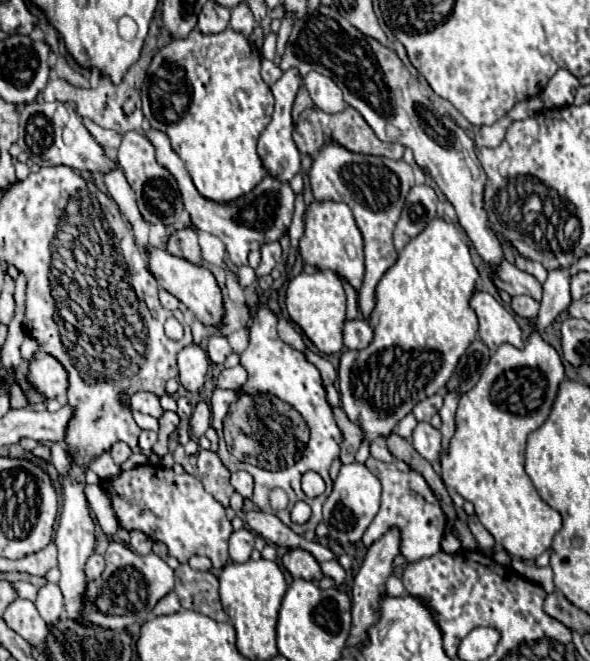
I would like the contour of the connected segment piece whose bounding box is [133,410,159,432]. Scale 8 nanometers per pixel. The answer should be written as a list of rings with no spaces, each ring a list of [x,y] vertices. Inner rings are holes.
[[[133,410],[133,417],[138,426],[143,430],[152,430],[157,432],[159,423],[156,418],[149,415],[144,415],[136,410]]]

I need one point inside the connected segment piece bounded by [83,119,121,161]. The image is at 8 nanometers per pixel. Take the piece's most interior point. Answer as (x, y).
(110, 140)

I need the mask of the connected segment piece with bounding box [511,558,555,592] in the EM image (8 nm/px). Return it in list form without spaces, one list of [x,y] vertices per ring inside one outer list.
[[[515,558],[515,560],[511,562],[511,566],[513,566],[513,570],[515,570],[517,574],[521,574],[523,578],[527,578],[527,580],[539,584],[541,588],[545,588],[545,592],[553,592],[553,590],[555,590],[555,584],[553,584],[553,570],[551,570],[549,566],[547,566],[547,568],[529,566],[529,564],[525,564],[525,562],[519,560],[519,558]]]

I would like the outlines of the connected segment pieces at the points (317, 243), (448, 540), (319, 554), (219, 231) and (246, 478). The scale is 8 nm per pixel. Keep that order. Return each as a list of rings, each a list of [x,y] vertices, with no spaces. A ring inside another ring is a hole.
[[[311,202],[305,212],[305,232],[299,240],[299,254],[303,262],[319,268],[333,270],[349,280],[359,290],[363,282],[363,238],[355,224],[355,218],[345,202]]]
[[[445,534],[443,540],[441,540],[441,550],[447,552],[447,554],[455,554],[455,552],[461,552],[461,542],[453,536],[453,534]]]
[[[251,510],[245,516],[245,522],[249,530],[263,536],[267,542],[283,548],[303,548],[315,556],[317,562],[325,562],[325,546],[319,542],[309,542],[307,538],[295,534],[291,528],[281,524],[281,520],[275,514],[267,514],[261,510]]]
[[[151,130],[151,132],[147,132],[147,138],[151,140],[151,144],[157,150],[157,162],[161,166],[165,166],[175,176],[175,180],[179,184],[179,190],[181,190],[181,196],[183,196],[185,210],[191,214],[191,220],[193,220],[195,228],[219,236],[223,240],[227,252],[229,252],[229,260],[235,266],[247,264],[249,250],[259,250],[263,242],[279,240],[283,230],[289,228],[291,216],[293,216],[293,202],[295,202],[295,194],[293,194],[289,184],[281,184],[277,178],[265,176],[249,194],[241,196],[239,200],[213,202],[213,200],[203,198],[197,192],[189,172],[185,170],[183,160],[171,150],[171,144],[169,144],[169,138],[165,136],[165,132]]]
[[[233,472],[231,474],[231,484],[243,498],[251,498],[251,494],[253,494],[253,476],[251,474]]]

